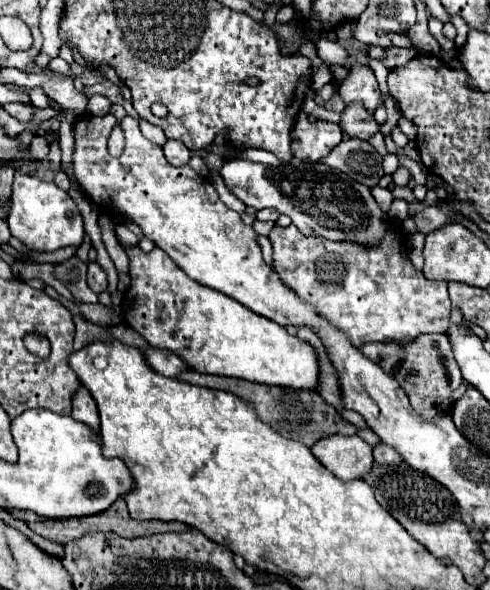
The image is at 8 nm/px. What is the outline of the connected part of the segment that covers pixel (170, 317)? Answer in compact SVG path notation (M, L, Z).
M129 246L127 254L129 254L131 286L123 300L123 318L153 348L165 348L177 354L191 370L201 374L233 376L261 384L295 386L307 390L317 388L317 378L319 378L317 354L309 344L305 344L297 336L289 336L289 332L283 326L251 312L237 300L191 280L181 268L175 266L175 262L161 248L155 248L153 252L141 252L139 246Z

